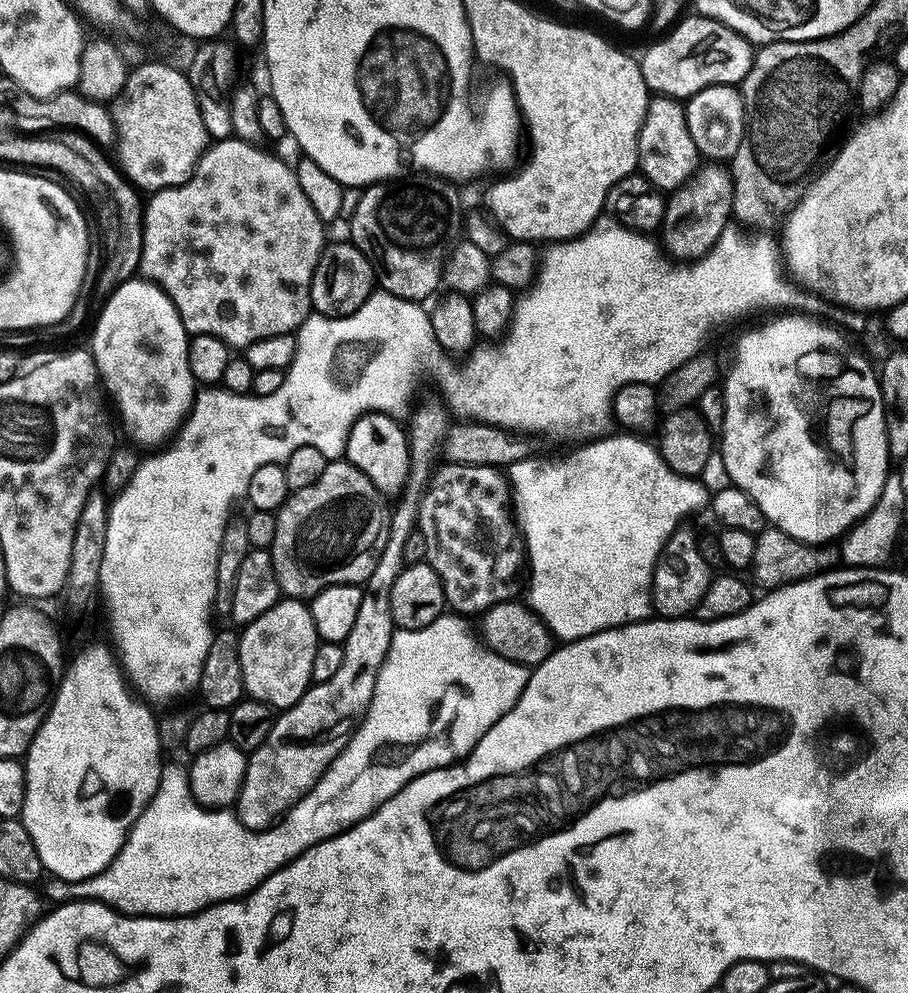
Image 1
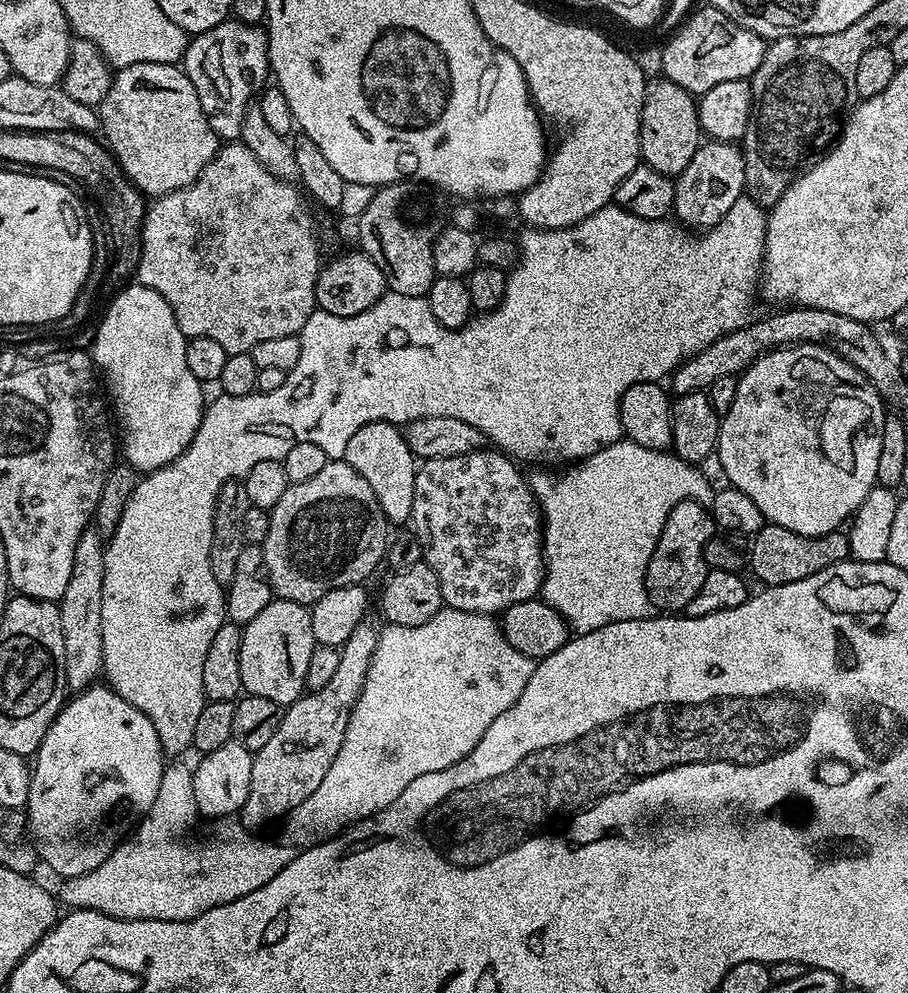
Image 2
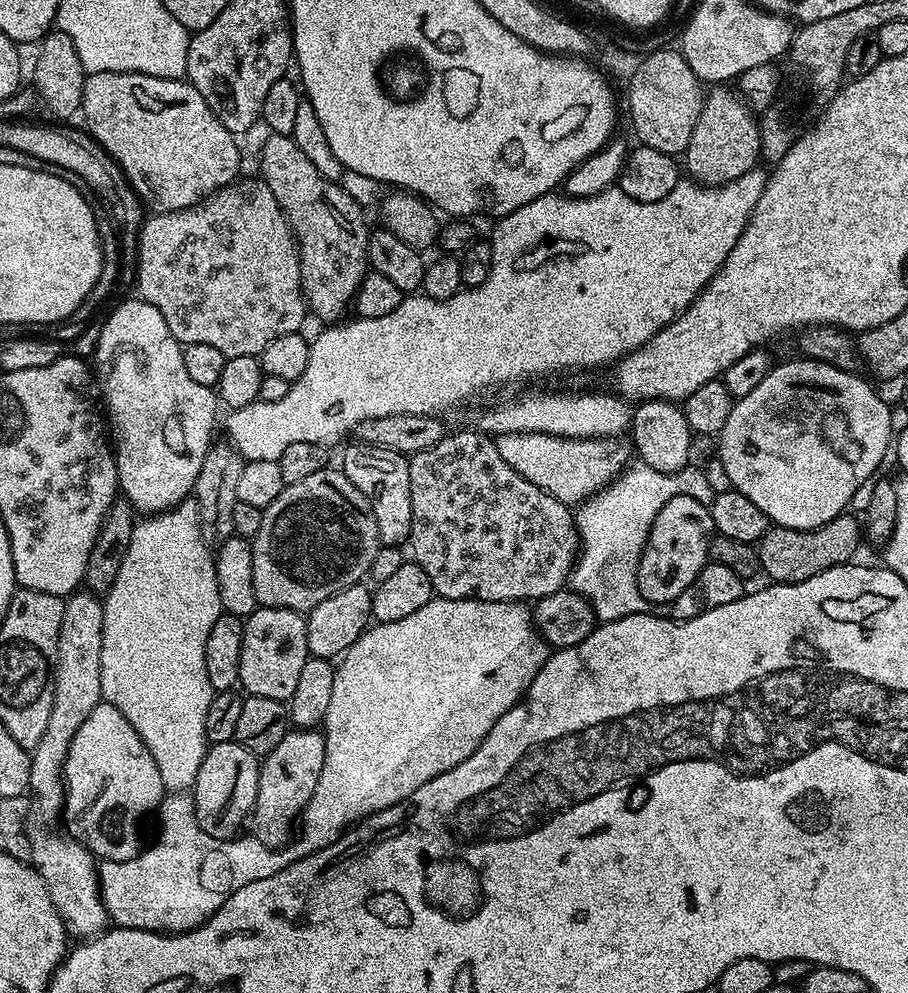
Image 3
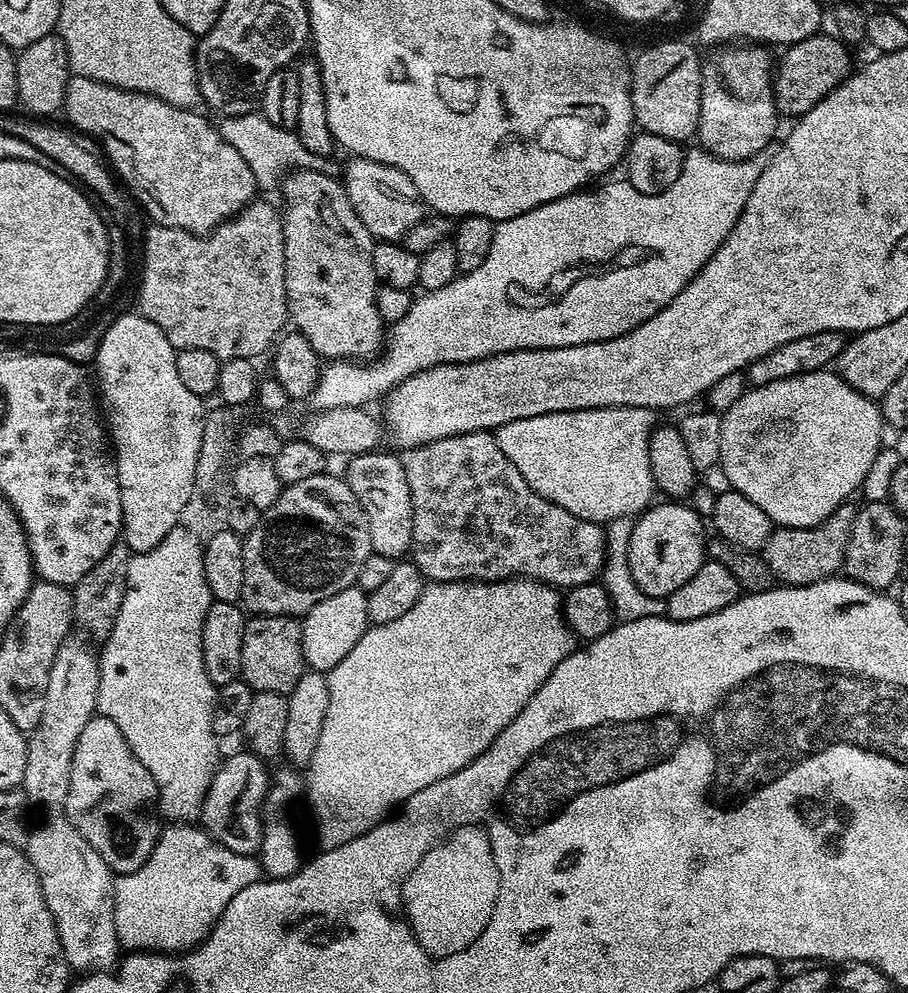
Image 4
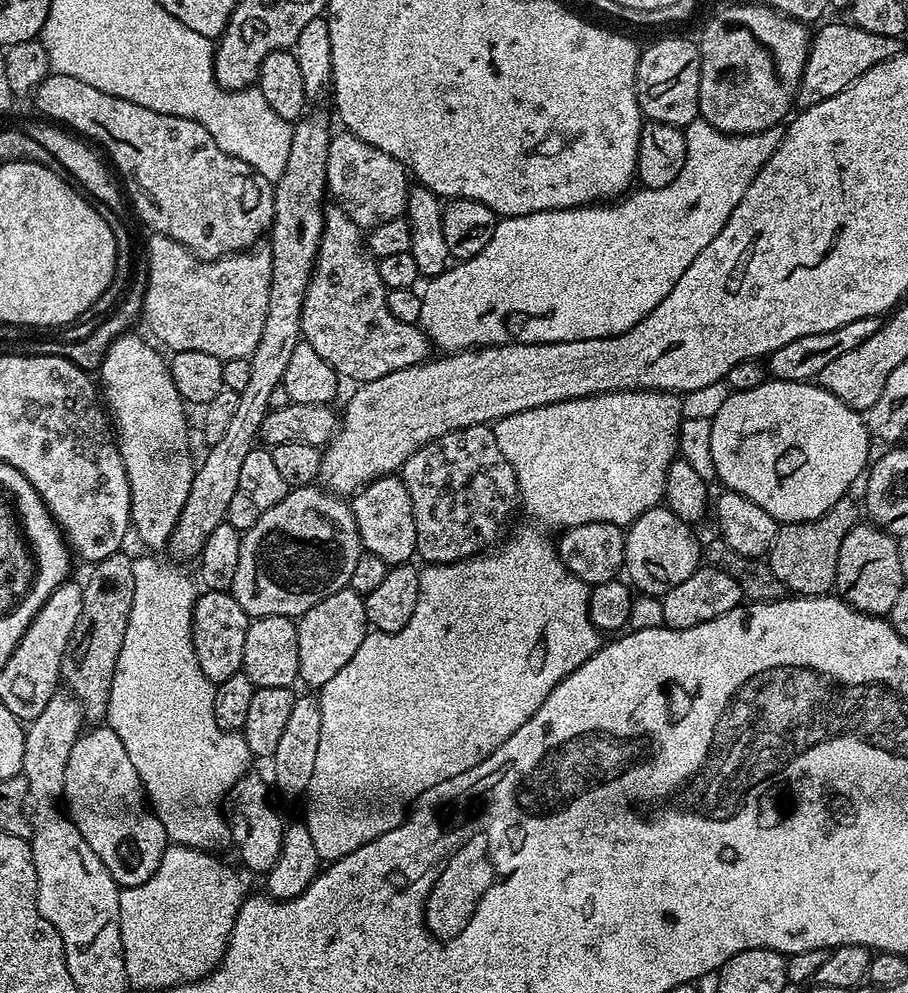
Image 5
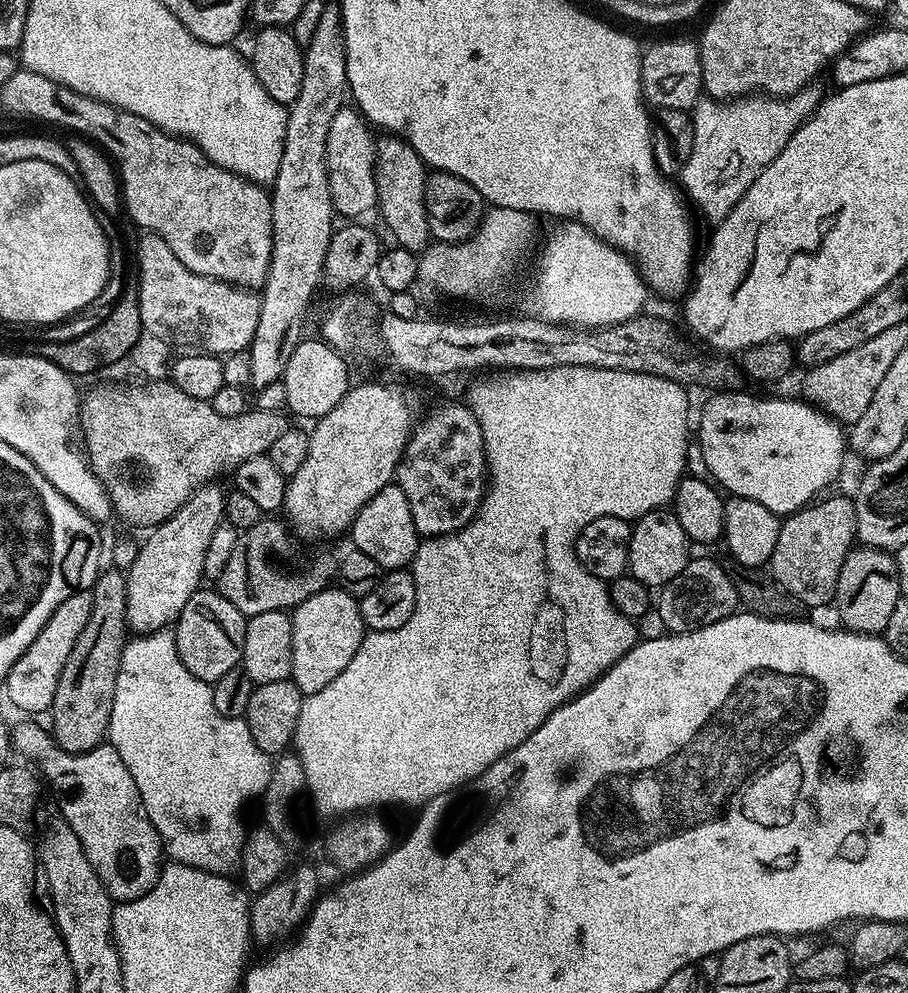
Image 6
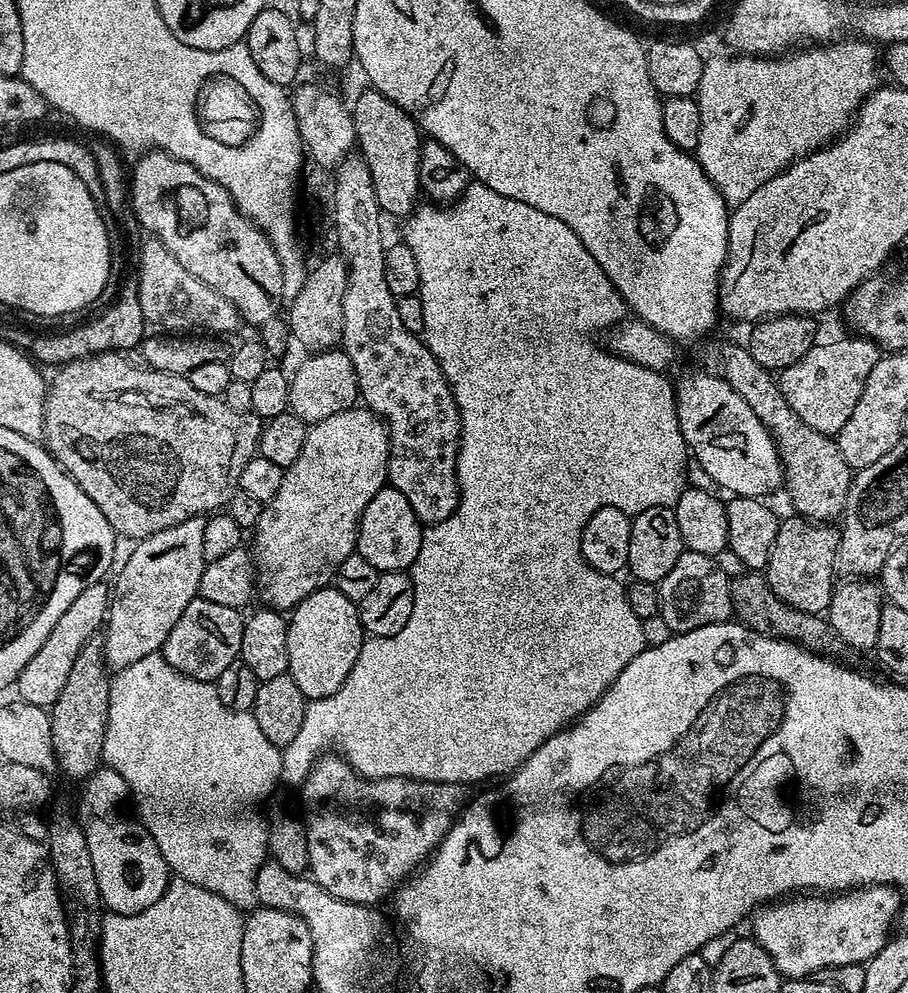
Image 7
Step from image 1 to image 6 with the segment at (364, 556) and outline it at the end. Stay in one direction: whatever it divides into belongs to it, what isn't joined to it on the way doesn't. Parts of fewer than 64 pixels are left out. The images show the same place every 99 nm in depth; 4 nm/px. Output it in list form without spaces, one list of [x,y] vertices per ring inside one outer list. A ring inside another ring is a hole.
[[[261,518],[250,530],[240,533],[234,546],[234,554],[230,554],[230,562],[226,562],[226,570],[222,570],[218,581],[218,590],[245,616],[266,614],[266,610],[295,610],[306,598],[318,594],[329,587],[337,579],[338,556],[320,548],[311,552],[299,544],[301,541],[290,531],[289,525],[280,518]]]

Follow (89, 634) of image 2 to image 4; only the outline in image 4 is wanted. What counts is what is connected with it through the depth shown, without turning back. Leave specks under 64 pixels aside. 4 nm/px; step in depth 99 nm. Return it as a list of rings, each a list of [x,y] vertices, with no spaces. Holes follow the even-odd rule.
[[[69,634],[54,654],[42,718],[27,737],[26,774],[22,791],[30,817],[26,855],[38,874],[46,906],[56,923],[60,945],[69,969],[77,973],[102,972],[117,963],[122,949],[114,922],[114,873],[108,863],[78,834],[64,813],[70,790],[70,766],[86,722],[97,715],[100,662],[93,645],[83,635]]]

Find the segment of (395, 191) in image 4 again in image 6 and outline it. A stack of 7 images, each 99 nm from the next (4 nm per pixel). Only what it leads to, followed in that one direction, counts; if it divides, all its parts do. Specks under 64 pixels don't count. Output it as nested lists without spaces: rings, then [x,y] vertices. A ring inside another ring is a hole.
[[[345,106],[334,114],[330,134],[326,134],[326,162],[332,207],[344,218],[364,218],[378,204],[376,196],[376,142],[373,129],[355,107]]]

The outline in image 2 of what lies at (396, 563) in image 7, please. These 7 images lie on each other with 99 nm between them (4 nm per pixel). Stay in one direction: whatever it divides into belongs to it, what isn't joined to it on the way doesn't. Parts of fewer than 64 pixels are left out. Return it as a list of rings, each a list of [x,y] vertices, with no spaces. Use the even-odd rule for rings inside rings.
[[[379,420],[362,426],[362,430],[358,430],[358,434],[350,438],[350,442],[346,442],[343,459],[350,466],[354,466],[354,470],[358,470],[358,474],[362,474],[366,482],[370,482],[374,498],[378,498],[378,506],[389,525],[407,525],[411,521],[418,460],[413,456],[410,446],[404,441],[403,431],[397,425]]]

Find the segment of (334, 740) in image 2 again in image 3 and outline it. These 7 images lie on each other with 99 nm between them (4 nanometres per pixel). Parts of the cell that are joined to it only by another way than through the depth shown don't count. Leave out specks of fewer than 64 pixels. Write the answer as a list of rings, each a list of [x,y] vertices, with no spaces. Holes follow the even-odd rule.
[[[296,728],[289,730],[260,760],[258,774],[258,794],[252,807],[250,828],[251,839],[264,850],[279,850],[289,843],[288,835],[293,835],[292,819],[299,817],[314,794],[314,786],[318,786],[318,774],[322,774],[322,766],[326,758],[324,733],[316,728]]]

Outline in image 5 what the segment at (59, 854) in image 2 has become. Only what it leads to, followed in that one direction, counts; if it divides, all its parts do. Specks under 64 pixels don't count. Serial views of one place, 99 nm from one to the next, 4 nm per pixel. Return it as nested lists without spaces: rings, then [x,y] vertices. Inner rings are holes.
[[[96,726],[85,731],[74,742],[74,750],[70,750],[70,758],[66,762],[64,778],[64,804],[68,816],[74,822],[78,834],[90,842],[90,850],[102,858],[102,866],[110,870],[114,882],[121,888],[142,886],[158,870],[158,862],[162,862],[162,854],[170,843],[162,822],[156,815],[144,795],[144,787],[138,778],[138,770],[134,770],[134,762],[130,762],[130,754],[126,754],[126,746],[122,746],[122,738],[114,734],[107,726]]]

